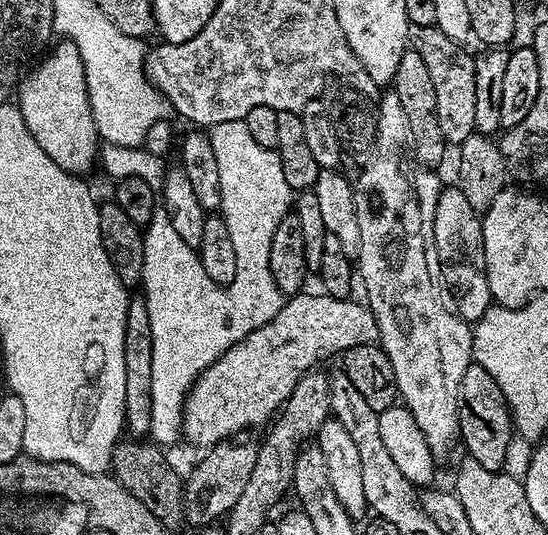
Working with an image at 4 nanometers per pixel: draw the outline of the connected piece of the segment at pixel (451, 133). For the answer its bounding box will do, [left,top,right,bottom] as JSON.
[408,26,476,145]

